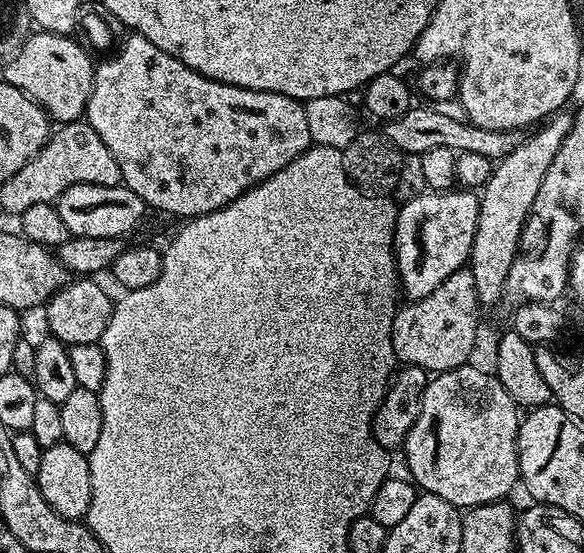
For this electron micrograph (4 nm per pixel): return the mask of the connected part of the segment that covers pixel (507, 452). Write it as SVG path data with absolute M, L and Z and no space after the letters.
M473 366L456 367L450 371L434 374L430 378L423 393L419 417L415 425L411 425L411 433L407 433L403 448L412 482L422 492L443 497L443 501L458 509L504 500L505 494L519 483L517 469L519 408L511 401L507 389L503 389L496 374L489 372L488 375L487 372Z

